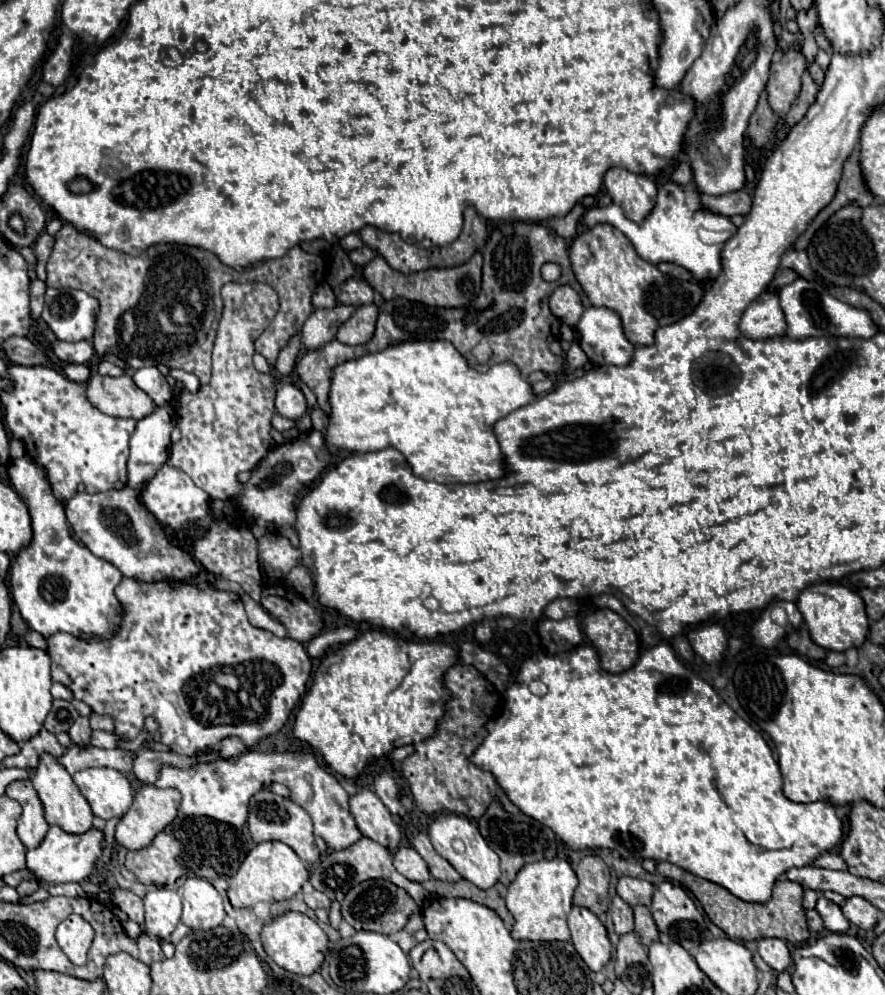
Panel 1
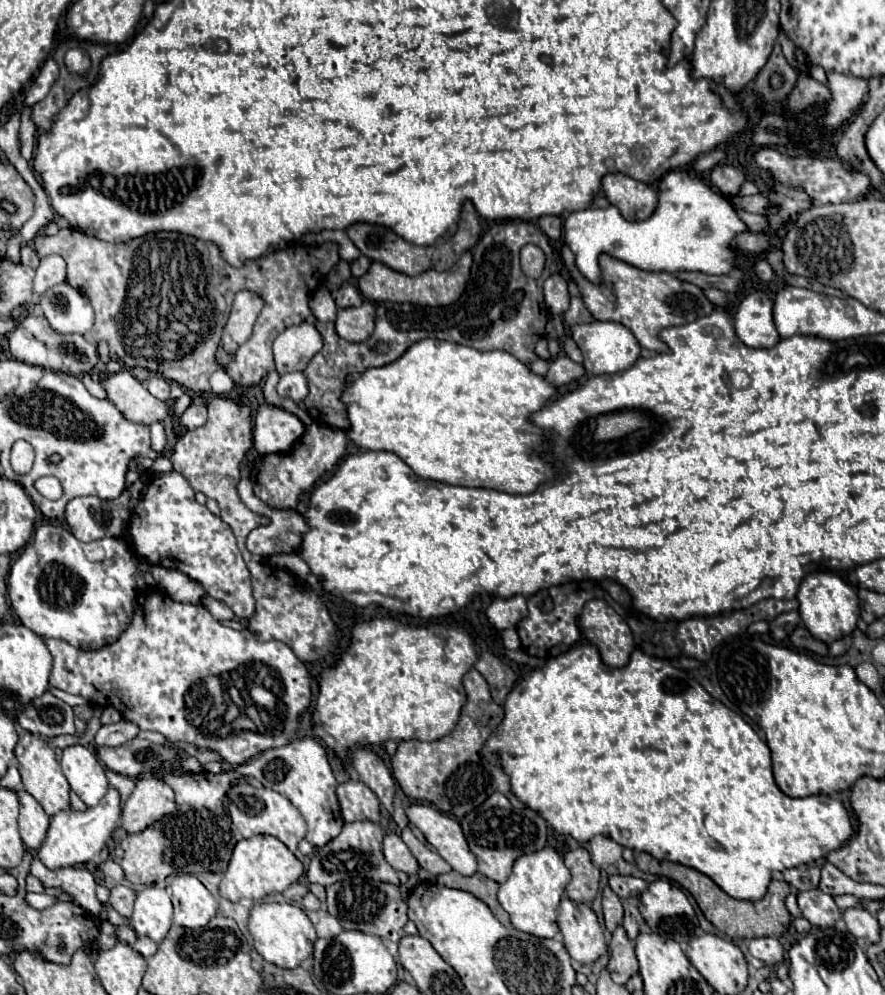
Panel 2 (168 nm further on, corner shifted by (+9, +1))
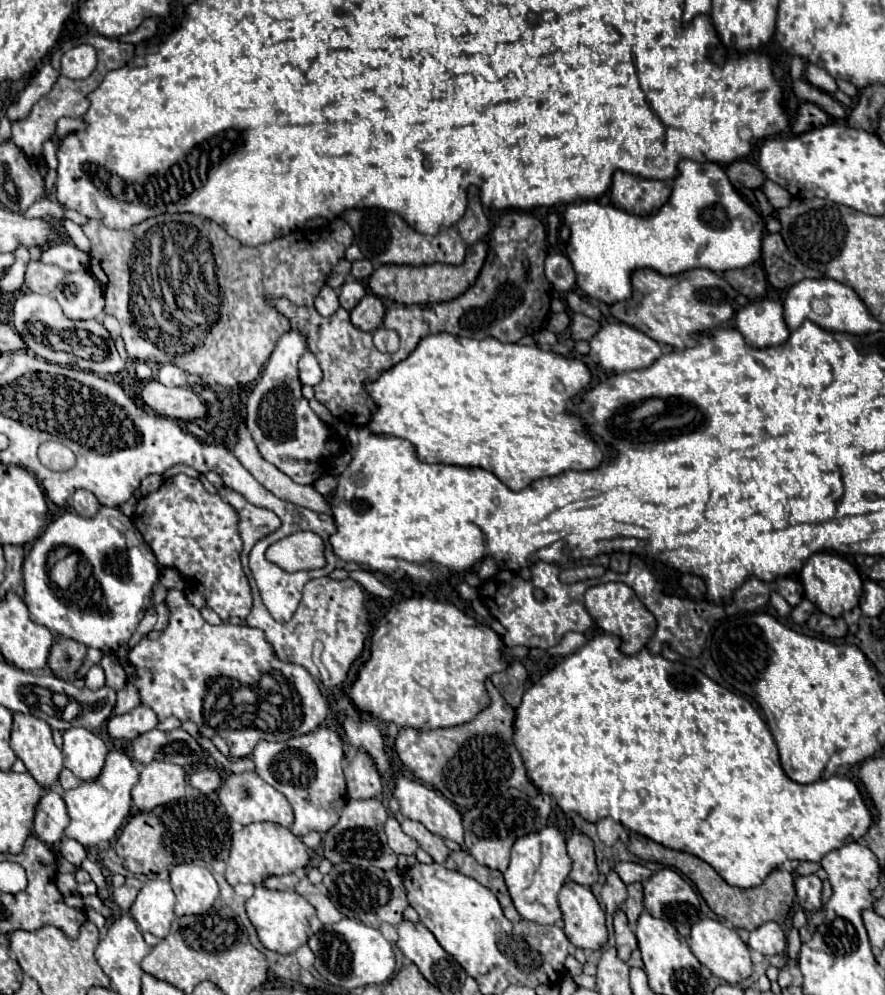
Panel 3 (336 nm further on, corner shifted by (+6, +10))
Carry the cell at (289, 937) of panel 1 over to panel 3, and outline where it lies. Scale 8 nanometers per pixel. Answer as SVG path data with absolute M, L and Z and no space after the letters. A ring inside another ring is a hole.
M256 886L252 898L248 898L248 902L246 902L246 914L252 922L252 926L256 928L258 940L268 950L274 950L280 954L294 954L322 926L322 922L316 916L314 906L294 890L282 892L282 890L268 890L264 886Z

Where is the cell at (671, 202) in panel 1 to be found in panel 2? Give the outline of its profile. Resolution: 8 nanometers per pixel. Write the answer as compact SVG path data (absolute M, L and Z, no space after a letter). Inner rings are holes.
M669 171L657 183L657 191L659 191L657 209L645 221L625 221L621 217L621 213L617 211L617 207L613 207L613 205L609 205L605 209L591 209L589 207L583 211L573 211L565 217L563 237L565 237L565 243L571 247L571 251L575 253L575 263L577 263L581 275L585 275L593 283L601 283L597 257L603 251L609 253L611 257L617 257L617 259L631 263L631 265L645 269L645 271L667 271L667 273L701 271L707 275L725 275L735 267L733 251L729 249L729 245L739 231L747 229L747 225L737 217L733 205L721 193L717 193L713 187L707 187L707 183L703 179L693 177L689 171ZM705 225L713 229L713 235L699 237L697 231Z

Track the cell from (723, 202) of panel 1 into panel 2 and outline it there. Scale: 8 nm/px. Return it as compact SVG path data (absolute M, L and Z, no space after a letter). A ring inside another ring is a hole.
M737 195L737 197L731 197L731 203L735 209L745 209L749 213L763 213L765 205L767 205L767 197L765 195L753 195L753 197L743 197L743 195Z

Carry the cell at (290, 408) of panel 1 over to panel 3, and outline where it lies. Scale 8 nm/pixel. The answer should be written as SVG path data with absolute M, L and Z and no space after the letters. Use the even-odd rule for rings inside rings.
M304 352L300 358L300 380L302 384L310 384L310 386L316 386L322 380L320 364L312 352Z

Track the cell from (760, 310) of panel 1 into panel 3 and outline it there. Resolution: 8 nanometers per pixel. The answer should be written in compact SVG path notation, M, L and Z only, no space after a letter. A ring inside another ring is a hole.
M768 298L746 304L736 314L736 328L752 348L780 346L790 336L782 304Z

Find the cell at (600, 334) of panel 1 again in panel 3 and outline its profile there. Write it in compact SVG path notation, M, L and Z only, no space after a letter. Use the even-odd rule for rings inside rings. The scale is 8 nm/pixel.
M604 322L600 332L590 340L590 358L594 364L602 366L608 372L628 372L628 370L642 370L652 366L660 358L662 350L656 340L648 338L644 332L626 326L622 322Z

